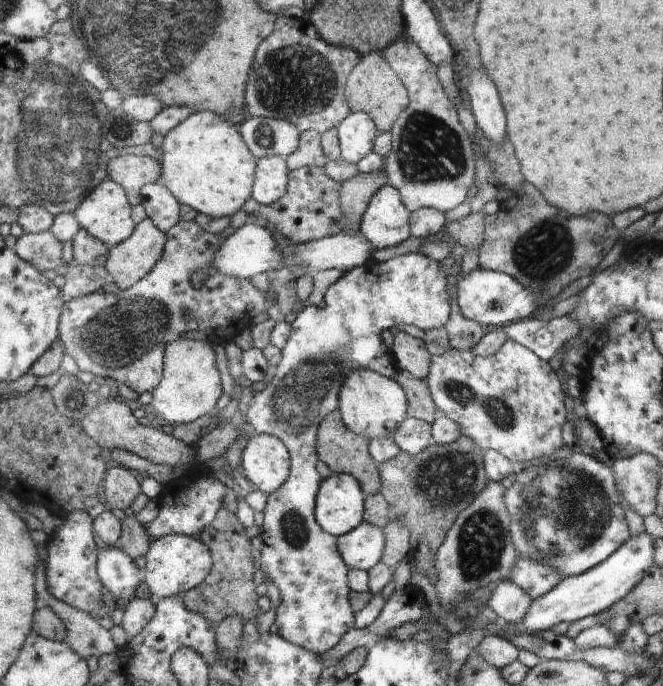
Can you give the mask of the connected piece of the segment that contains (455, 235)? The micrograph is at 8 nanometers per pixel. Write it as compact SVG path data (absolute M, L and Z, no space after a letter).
M482 211L472 212L459 222L446 223L444 228L454 242L458 242L462 248L472 252L472 250L477 250L484 240L484 218L486 215Z

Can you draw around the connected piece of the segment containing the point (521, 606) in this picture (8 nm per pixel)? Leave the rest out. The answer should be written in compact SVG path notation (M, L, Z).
M508 580L498 582L488 600L488 606L498 614L499 621L503 620L512 625L522 622L522 618L531 609L531 604L531 595Z

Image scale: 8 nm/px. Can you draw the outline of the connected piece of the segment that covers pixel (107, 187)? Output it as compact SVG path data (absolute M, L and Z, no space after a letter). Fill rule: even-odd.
M109 176L102 186L98 186L80 204L75 213L86 230L89 230L96 238L113 248L122 244L122 242L126 242L136 232L137 222L133 216L133 207L128 191L122 184Z

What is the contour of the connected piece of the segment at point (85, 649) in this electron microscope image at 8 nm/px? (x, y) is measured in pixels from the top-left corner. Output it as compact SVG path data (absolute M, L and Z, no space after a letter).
M45 560L40 562L38 574L36 574L36 578L38 578L36 588L38 588L40 605L52 606L52 608L54 608L58 613L58 616L64 620L68 628L68 638L66 638L65 642L68 642L68 644L70 644L70 646L72 646L80 656L84 656L86 659L92 658L92 656L101 658L106 655L112 656L112 654L118 654L118 652L120 652L120 647L117 645L111 629L104 626L104 621L93 617L92 614L84 612L84 610L80 610L71 604L62 602L62 600L51 593L49 587L49 576L47 573L47 563L48 561Z

